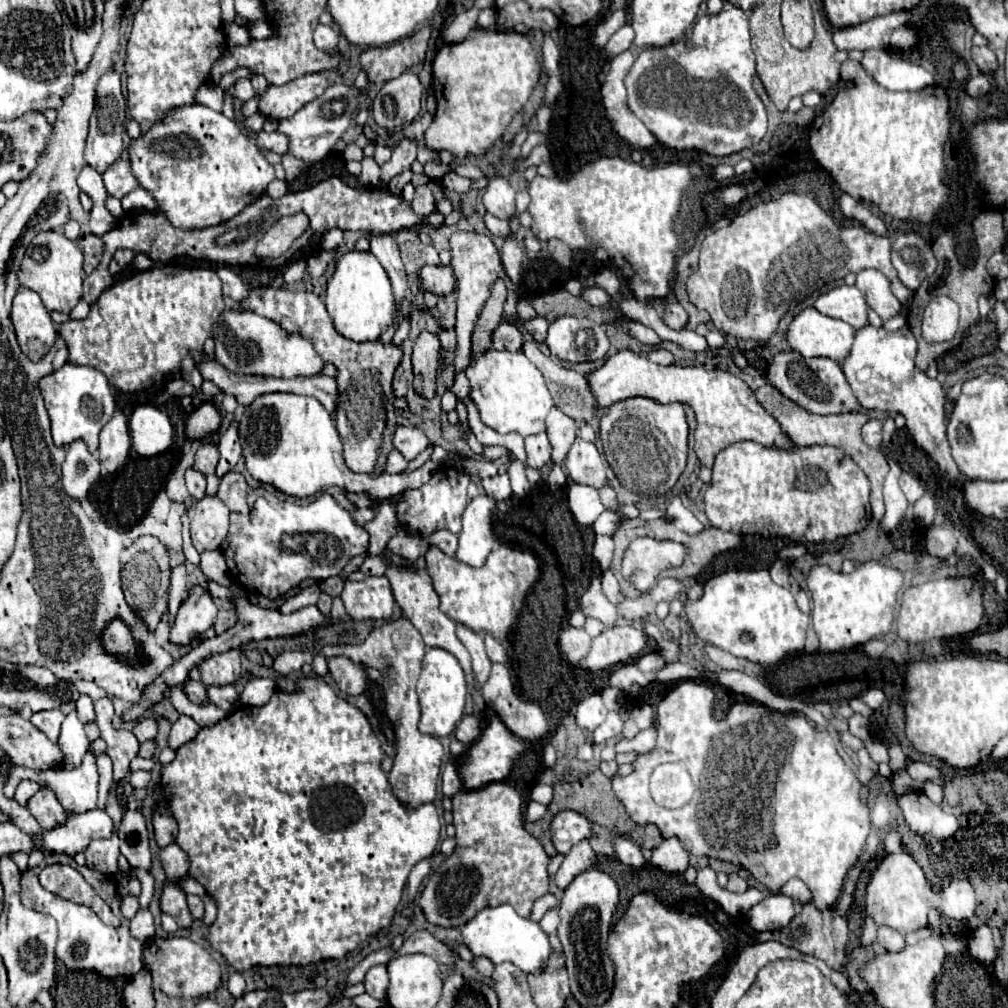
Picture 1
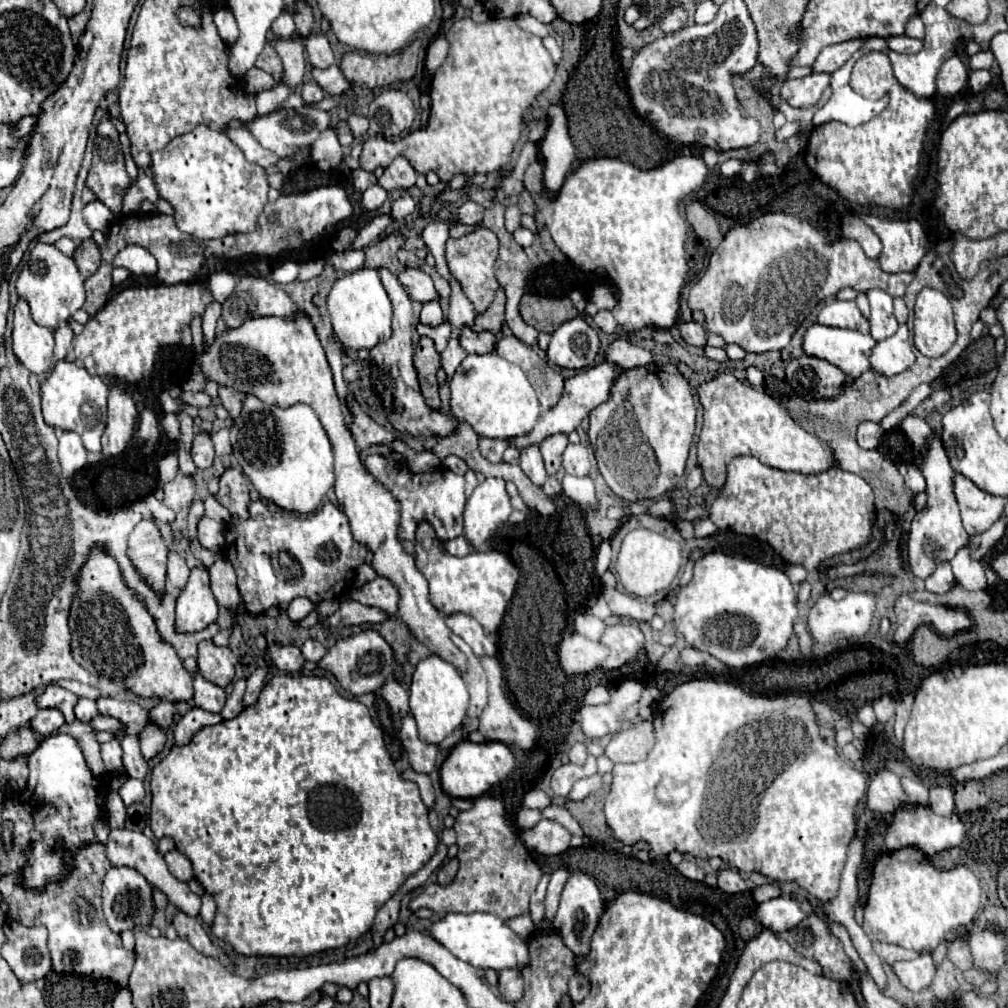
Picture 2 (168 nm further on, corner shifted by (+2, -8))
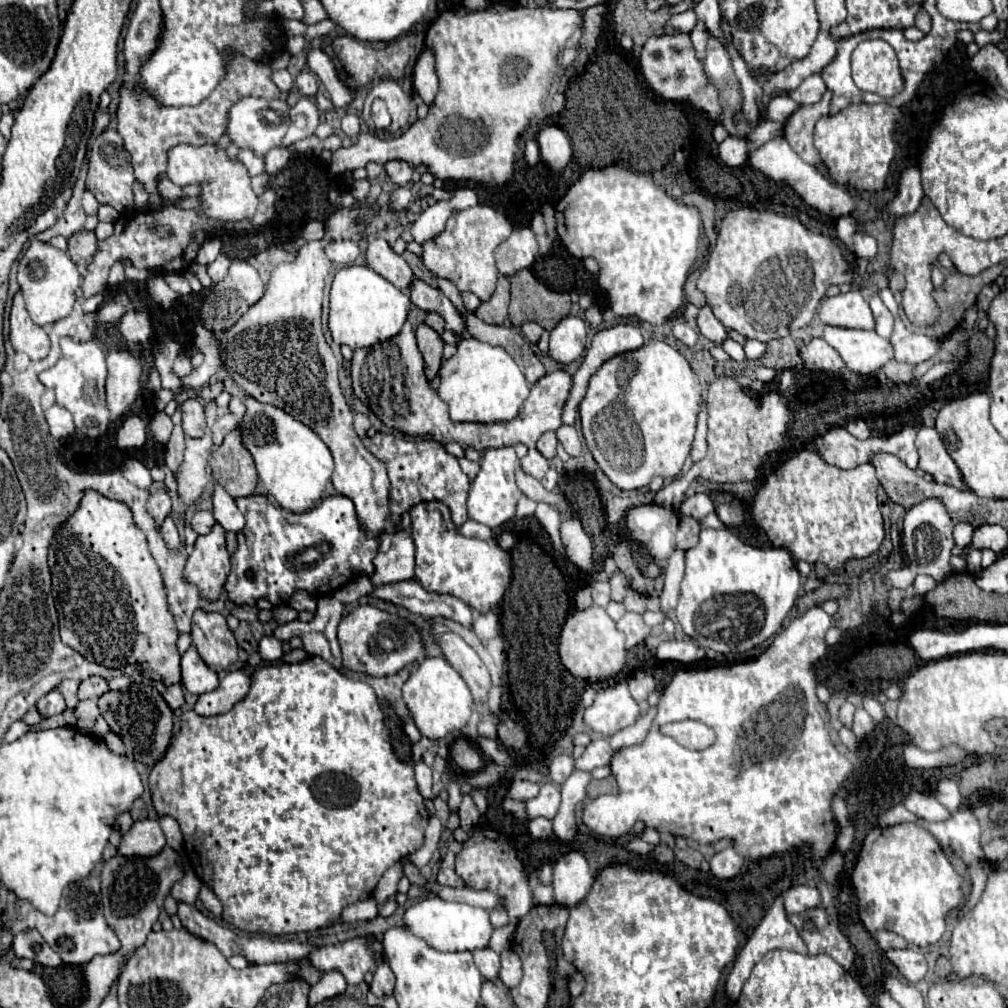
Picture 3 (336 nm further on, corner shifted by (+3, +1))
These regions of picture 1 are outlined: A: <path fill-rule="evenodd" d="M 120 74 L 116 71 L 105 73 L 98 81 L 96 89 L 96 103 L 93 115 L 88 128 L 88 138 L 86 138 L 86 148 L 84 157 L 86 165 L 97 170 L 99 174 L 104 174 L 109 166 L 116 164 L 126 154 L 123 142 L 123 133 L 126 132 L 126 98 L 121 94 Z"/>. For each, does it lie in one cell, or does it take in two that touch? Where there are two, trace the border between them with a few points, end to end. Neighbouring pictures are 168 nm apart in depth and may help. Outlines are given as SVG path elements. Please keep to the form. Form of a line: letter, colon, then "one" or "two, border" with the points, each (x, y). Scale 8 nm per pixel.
A: one

